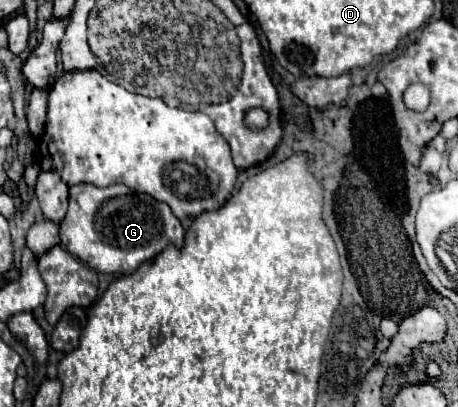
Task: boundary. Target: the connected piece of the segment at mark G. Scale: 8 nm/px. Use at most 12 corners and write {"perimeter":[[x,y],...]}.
{"perimeter":[[124,184],[70,188],[60,244],[130,274],[184,228]]}

